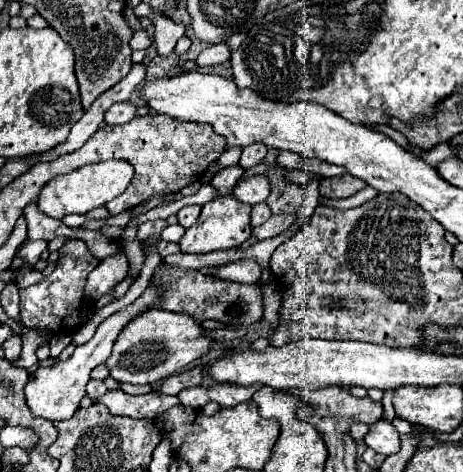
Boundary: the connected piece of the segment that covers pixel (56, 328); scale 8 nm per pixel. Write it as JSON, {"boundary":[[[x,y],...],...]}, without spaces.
{"boundary":[[[68,240],[60,248],[60,256],[56,262],[56,268],[52,274],[48,274],[42,282],[22,288],[20,290],[20,322],[26,328],[40,328],[50,332],[66,332],[74,330],[80,324],[88,322],[92,318],[94,308],[84,308],[84,286],[88,274],[100,264],[98,258],[90,254],[86,244],[82,240]]]}

